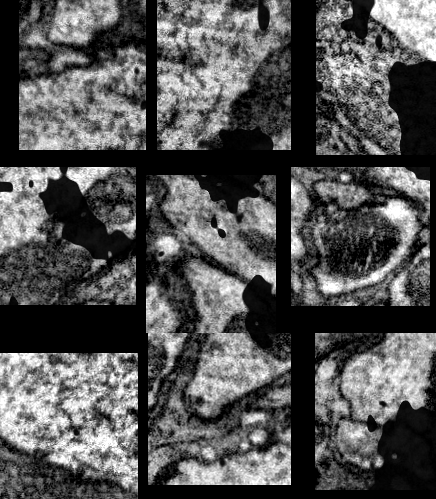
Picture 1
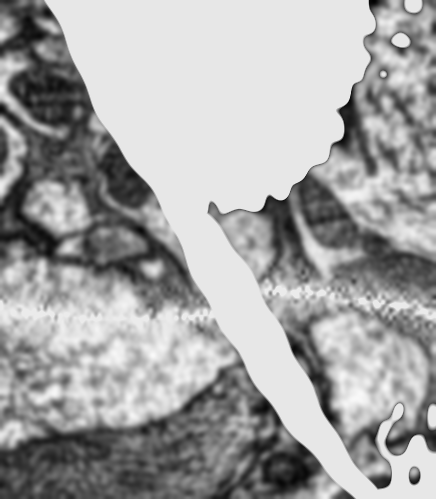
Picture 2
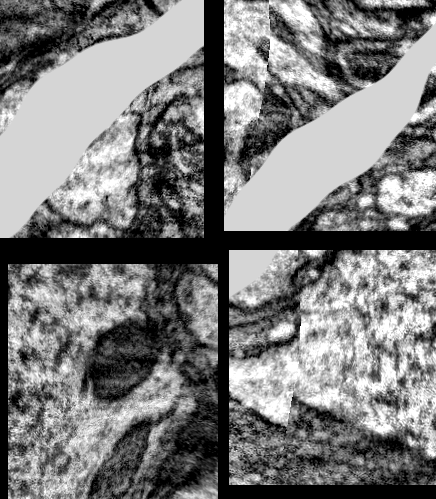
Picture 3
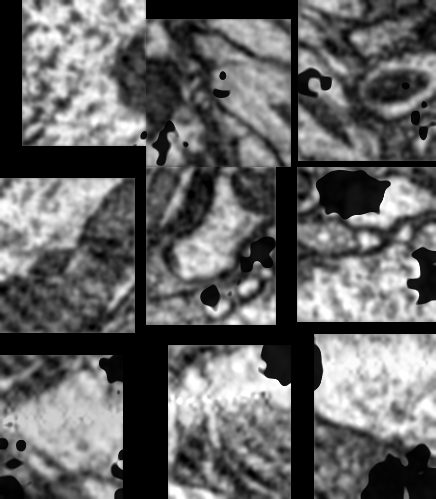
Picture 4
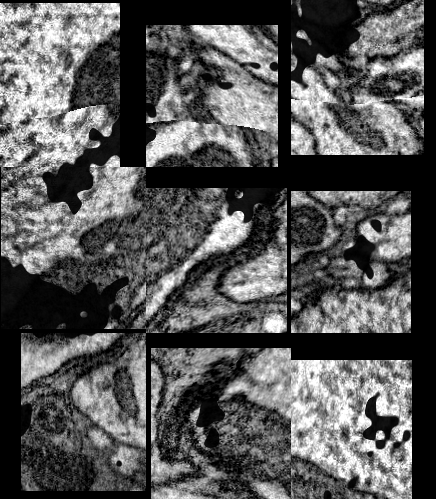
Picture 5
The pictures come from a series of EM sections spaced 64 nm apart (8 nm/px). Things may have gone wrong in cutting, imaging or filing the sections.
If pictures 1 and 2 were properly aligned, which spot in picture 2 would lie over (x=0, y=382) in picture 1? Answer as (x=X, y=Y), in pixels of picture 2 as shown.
(x=105, y=372)

